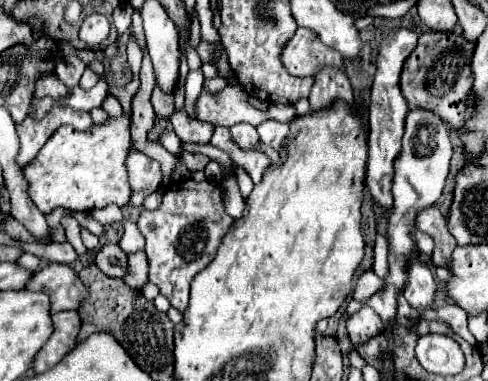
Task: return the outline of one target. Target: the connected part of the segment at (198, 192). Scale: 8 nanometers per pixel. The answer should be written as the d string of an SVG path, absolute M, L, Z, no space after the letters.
M174 181L164 193L164 201L158 209L142 209L136 225L146 239L144 251L148 255L148 281L156 283L160 293L166 295L178 311L188 307L190 281L214 259L218 245L232 223L234 219L224 211L220 187L210 181Z

